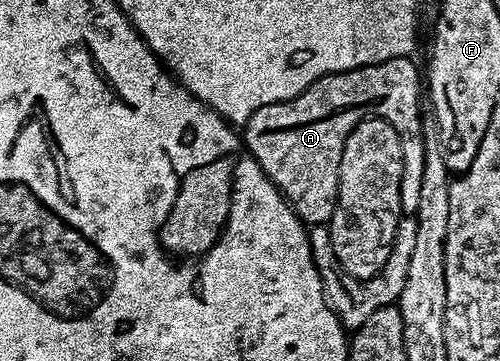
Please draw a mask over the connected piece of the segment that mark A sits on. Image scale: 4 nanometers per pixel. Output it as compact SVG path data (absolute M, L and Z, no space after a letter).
M399 56L345 72L332 72L315 80L292 100L262 106L262 110L255 112L243 125L244 147L305 225L324 226L329 223L339 194L339 163L344 143L351 131L368 117L388 120L401 136L405 152L401 210L404 214L415 214L418 210L426 154L420 112L422 72L416 69L414 61Z

